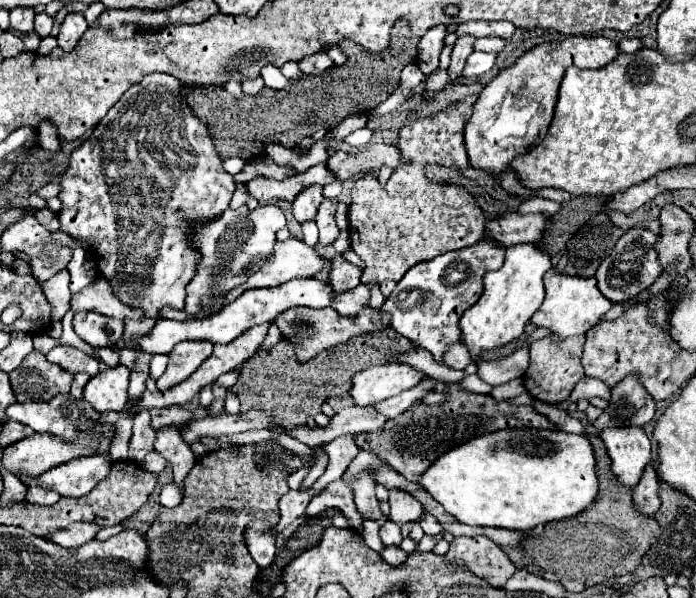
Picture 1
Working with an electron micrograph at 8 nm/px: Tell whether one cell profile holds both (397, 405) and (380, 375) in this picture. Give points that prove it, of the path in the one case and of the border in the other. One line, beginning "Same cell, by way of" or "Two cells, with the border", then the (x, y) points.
Two cells, with the border (372, 405), (388, 400), (393, 396), (398, 396), (407, 390), (414, 389), (426, 377)

